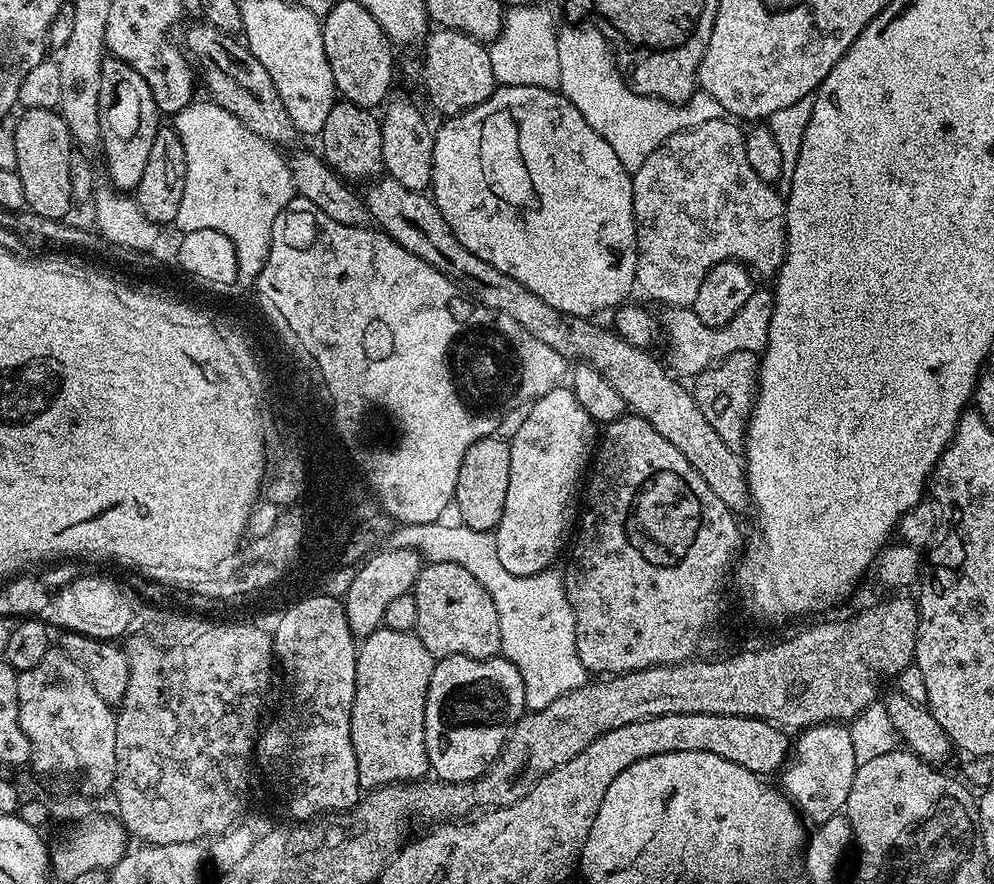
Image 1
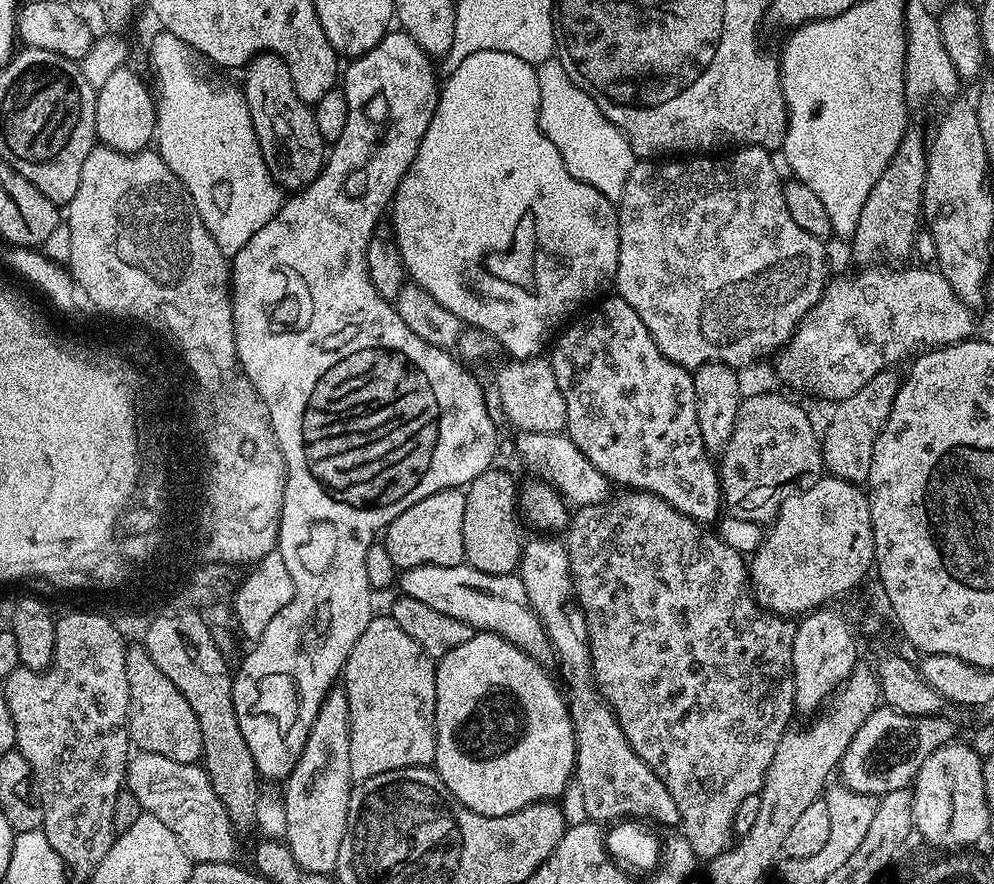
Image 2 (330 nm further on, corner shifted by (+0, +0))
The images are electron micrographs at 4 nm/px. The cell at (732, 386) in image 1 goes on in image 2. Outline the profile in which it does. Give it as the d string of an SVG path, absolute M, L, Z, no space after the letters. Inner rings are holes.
M776 392L745 395L740 401L730 442L726 442L724 451L718 456L723 507L729 516L751 520L754 516L752 504L748 501L751 492L756 492L759 488L780 488L799 476L812 478L823 468L822 440L818 435L818 428L816 432L802 405L795 404Z

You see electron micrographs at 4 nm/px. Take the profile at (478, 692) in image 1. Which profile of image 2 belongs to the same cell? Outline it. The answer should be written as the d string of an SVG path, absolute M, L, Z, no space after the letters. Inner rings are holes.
M476 632L469 640L462 642L450 654L446 654L436 664L436 758L434 771L440 775L442 782L470 810L483 816L501 816L522 810L531 804L552 802L560 798L565 786L573 779L576 766L576 738L572 727L572 718L569 705L562 691L556 689L556 684L547 676L545 665L534 658L530 658L515 644L503 640L493 632Z

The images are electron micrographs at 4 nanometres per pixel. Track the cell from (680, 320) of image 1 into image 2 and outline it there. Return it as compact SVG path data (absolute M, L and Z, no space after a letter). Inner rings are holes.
M868 266L860 270L857 276L829 279L820 301L801 316L788 343L775 353L777 378L792 388L818 392L824 400L839 402L850 398L850 394L858 394L858 390L862 390L874 374L891 369L899 360L907 361L923 348L943 348L946 344L958 344L969 339L976 328L972 321L973 309L960 301L950 282L935 267L919 267L896 272L900 270Z

